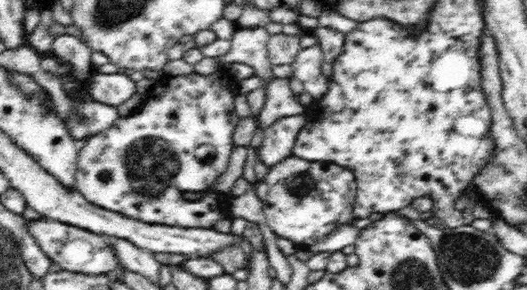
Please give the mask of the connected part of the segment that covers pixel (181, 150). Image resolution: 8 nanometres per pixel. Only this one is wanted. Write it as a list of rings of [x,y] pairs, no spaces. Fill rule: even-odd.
[[[224,70],[211,76],[192,72],[184,76],[164,76],[147,93],[143,105],[133,115],[120,117],[109,129],[90,136],[78,153],[75,187],[87,201],[103,209],[110,209],[148,224],[183,228],[211,229],[225,213],[207,205],[207,199],[185,201],[183,191],[211,191],[218,177],[228,166],[232,149],[233,131],[240,117],[235,112],[235,87],[231,87]],[[203,145],[213,145],[213,153],[205,159],[197,159],[197,151]]]

